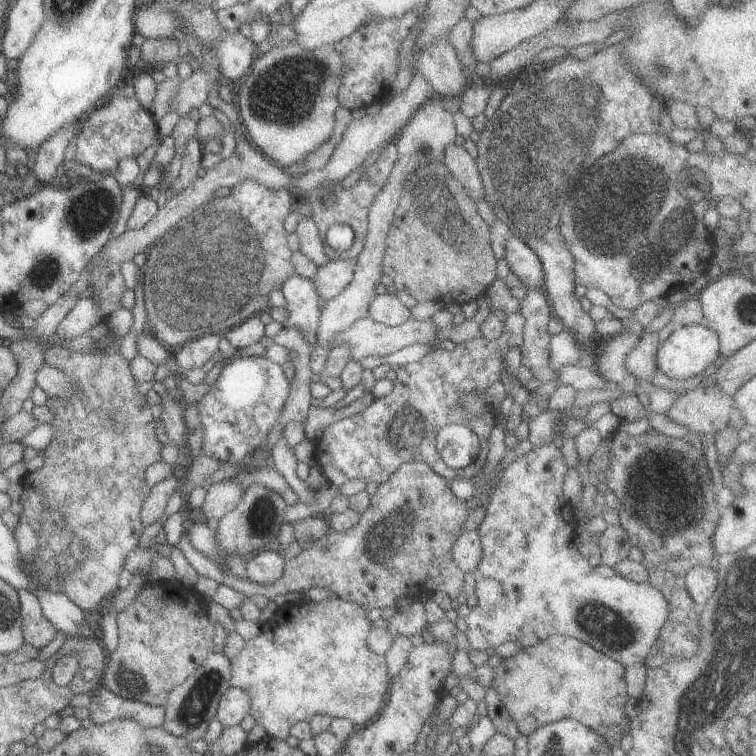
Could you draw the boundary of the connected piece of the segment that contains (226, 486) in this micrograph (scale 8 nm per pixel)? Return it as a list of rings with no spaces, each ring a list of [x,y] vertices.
[[[231,480],[211,483],[205,487],[206,493],[201,506],[199,506],[201,514],[207,519],[220,519],[237,504],[241,493],[246,488]]]

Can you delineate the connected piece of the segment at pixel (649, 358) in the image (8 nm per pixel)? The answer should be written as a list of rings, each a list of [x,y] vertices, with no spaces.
[[[643,332],[637,337],[635,346],[625,355],[624,367],[635,379],[651,380],[655,372],[655,351],[660,345],[656,333]]]

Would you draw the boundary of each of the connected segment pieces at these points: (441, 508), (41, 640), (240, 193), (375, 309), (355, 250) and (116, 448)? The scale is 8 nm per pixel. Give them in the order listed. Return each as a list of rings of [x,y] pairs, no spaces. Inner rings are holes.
[[[407,461],[385,482],[378,484],[367,508],[351,528],[330,531],[313,541],[308,549],[284,562],[281,576],[271,584],[254,583],[222,571],[215,561],[190,545],[186,532],[179,537],[176,547],[198,576],[229,586],[246,598],[261,594],[271,600],[278,594],[319,587],[367,610],[394,608],[402,596],[420,599],[433,591],[443,591],[452,599],[462,590],[464,573],[454,563],[450,548],[463,531],[462,524],[468,512],[465,501],[451,494],[442,476],[435,474],[423,461]]]
[[[16,589],[25,643],[39,650],[55,636],[56,630],[46,621],[37,597],[27,589]]]
[[[244,180],[234,184],[224,197],[211,197],[206,203],[200,204],[186,216],[187,220],[181,219],[151,246],[145,248],[144,253],[147,257],[141,268],[146,312],[144,332],[156,337],[166,348],[169,346],[177,348],[177,346],[183,346],[185,341],[201,335],[221,335],[241,324],[251,315],[261,314],[263,311],[268,312],[271,308],[268,304],[269,292],[278,290],[282,282],[294,273],[290,261],[292,251],[286,245],[287,232],[282,225],[283,220],[291,211],[294,200],[295,194],[285,187],[268,189],[258,182]],[[189,270],[195,270],[199,278],[229,278],[229,280],[227,282],[225,280],[223,282],[189,282]]]
[[[380,294],[370,300],[366,317],[390,327],[401,325],[411,318],[410,310],[398,299],[397,295]]]
[[[389,142],[384,146],[383,150],[379,154],[379,158],[377,158],[377,160],[375,160],[375,162],[373,162],[370,166],[364,167],[360,177],[356,183],[353,184],[353,186],[343,188],[340,186],[340,181],[326,182],[325,186],[321,184],[316,186],[312,191],[300,195],[301,201],[308,204],[307,209],[310,209],[311,211],[309,217],[315,223],[321,238],[333,223],[347,225],[353,231],[354,237],[351,246],[346,248],[344,251],[337,252],[336,250],[333,250],[324,244],[323,252],[325,253],[328,261],[333,259],[355,260],[356,256],[359,254],[359,251],[363,248],[364,236],[367,230],[367,215],[369,205],[375,198],[375,195],[381,190],[381,187],[385,184],[391,167],[397,158],[397,153],[395,143]],[[327,195],[334,200],[334,203],[330,204],[329,207],[323,207],[322,200]]]
[[[109,330],[105,336],[95,339],[96,348],[88,355],[83,355],[78,352],[67,352],[66,349],[57,345],[51,345],[43,350],[43,360],[47,366],[59,369],[64,375],[69,377],[70,384],[74,387],[74,395],[71,395],[67,400],[59,397],[47,397],[45,406],[52,412],[52,437],[49,444],[44,448],[42,456],[43,464],[30,473],[25,473],[20,480],[22,493],[18,502],[20,503],[21,512],[17,515],[18,520],[16,526],[12,530],[18,554],[23,558],[23,562],[35,572],[35,576],[31,576],[33,583],[44,587],[48,591],[64,594],[71,602],[74,602],[82,611],[94,610],[98,607],[99,602],[105,596],[113,595],[118,589],[118,574],[121,570],[123,559],[128,552],[131,552],[138,543],[141,532],[144,526],[139,518],[139,511],[143,499],[147,496],[150,486],[144,481],[144,472],[147,467],[154,462],[162,460],[161,448],[162,444],[158,441],[154,433],[153,416],[150,415],[150,405],[145,401],[145,396],[137,393],[136,382],[131,376],[128,363],[118,352],[119,338],[115,337]]]

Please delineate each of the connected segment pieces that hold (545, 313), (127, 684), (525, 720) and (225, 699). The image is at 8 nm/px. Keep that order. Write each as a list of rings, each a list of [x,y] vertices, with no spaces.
[[[526,288],[525,296],[519,301],[519,312],[523,315],[520,364],[532,372],[539,382],[557,382],[557,374],[548,365],[548,342],[550,334],[546,326],[551,323],[553,314],[543,288]]]
[[[145,584],[145,588],[142,588],[133,600],[124,606],[121,610],[117,611],[116,614],[116,631],[117,631],[117,644],[113,650],[106,652],[106,661],[101,673],[100,686],[105,687],[110,690],[113,694],[117,696],[131,699],[134,701],[139,701],[140,703],[145,703],[148,705],[159,705],[160,707],[165,704],[167,693],[180,682],[183,682],[202,662],[214,652],[214,643],[217,637],[213,634],[213,625],[209,623],[209,620],[205,616],[199,614],[199,606],[195,602],[187,602],[183,598],[179,598],[175,592],[163,592],[161,586],[151,586],[150,584]]]
[[[547,636],[543,642],[523,647],[501,659],[494,668],[489,687],[497,693],[501,704],[512,718],[519,734],[527,736],[541,725],[558,721],[559,719],[573,719],[594,730],[610,746],[627,736],[627,718],[623,706],[627,702],[627,692],[624,683],[624,668],[615,660],[595,652],[591,646],[565,636]]]
[[[229,687],[217,701],[214,717],[223,728],[239,725],[241,719],[248,714],[249,695],[239,687]]]

